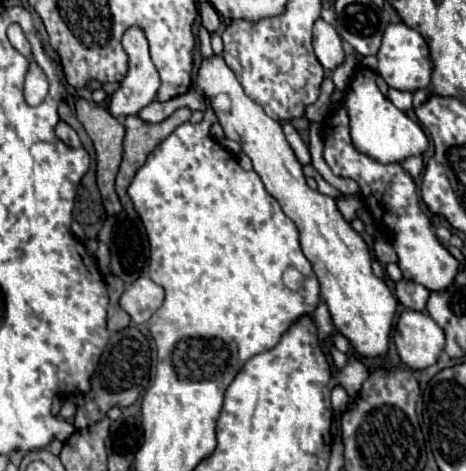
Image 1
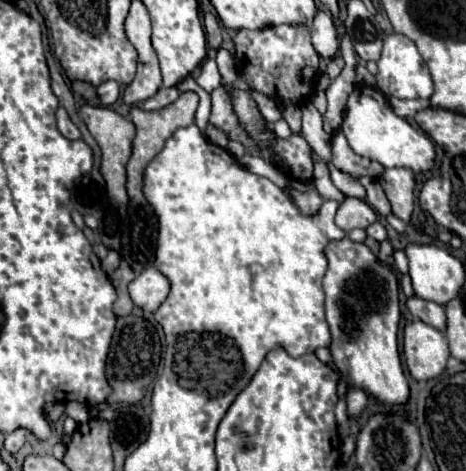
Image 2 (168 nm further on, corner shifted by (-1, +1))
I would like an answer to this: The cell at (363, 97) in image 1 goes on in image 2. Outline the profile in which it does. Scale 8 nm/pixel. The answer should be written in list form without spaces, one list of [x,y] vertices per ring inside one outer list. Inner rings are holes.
[[[363,83],[355,87],[355,91],[349,95],[341,131],[345,133],[351,149],[357,155],[379,161],[383,167],[409,167],[415,173],[433,167],[435,159],[433,141],[423,131],[411,127],[403,117],[395,115],[387,97],[379,89],[367,87]]]

